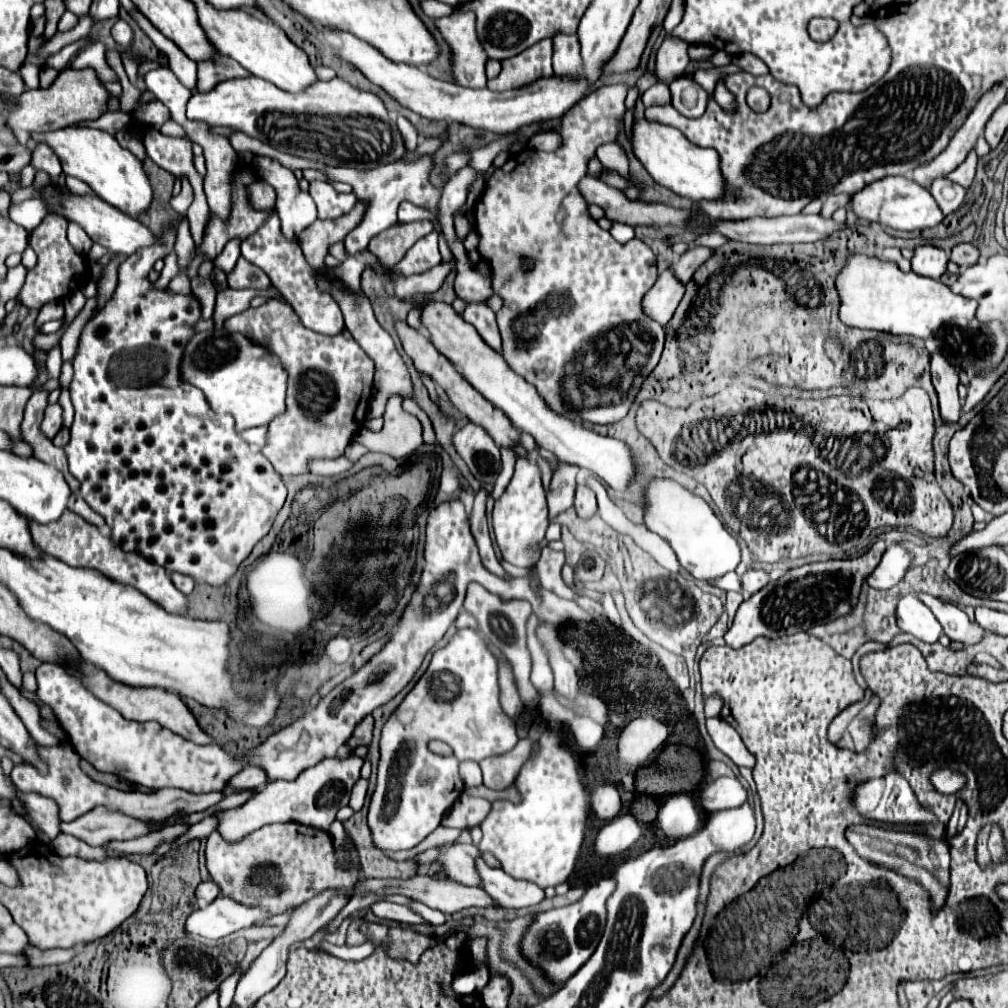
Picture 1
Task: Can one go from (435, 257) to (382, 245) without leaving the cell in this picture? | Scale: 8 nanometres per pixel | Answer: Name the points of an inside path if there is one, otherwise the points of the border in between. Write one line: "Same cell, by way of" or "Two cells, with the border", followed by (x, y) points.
Two cells, with the border (391, 268), (405, 257), (405, 254), (415, 242), (424, 238)

